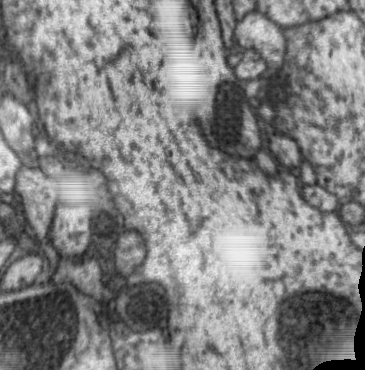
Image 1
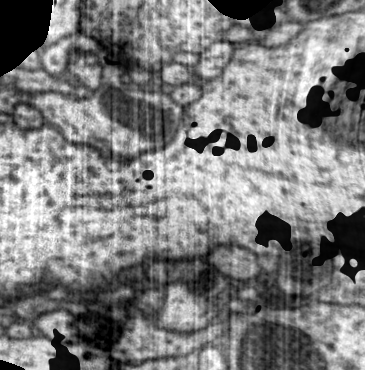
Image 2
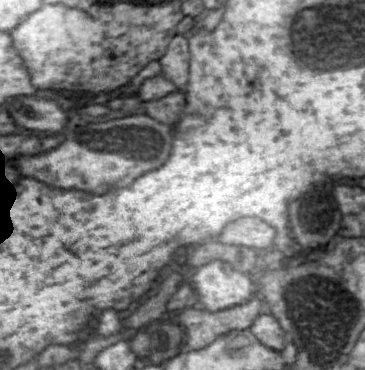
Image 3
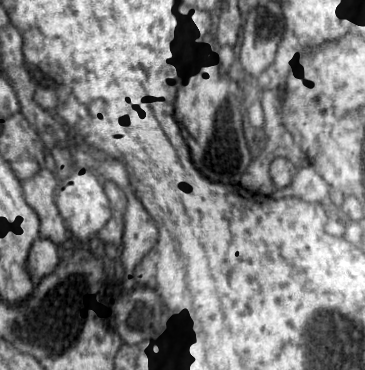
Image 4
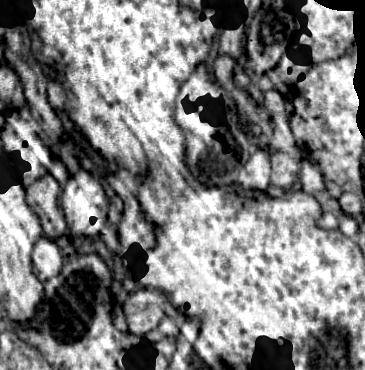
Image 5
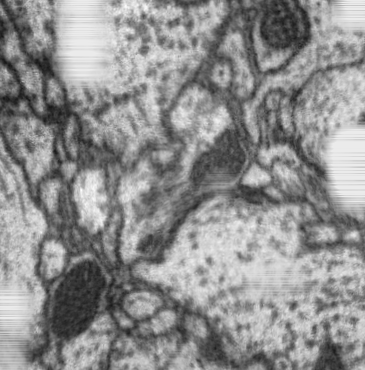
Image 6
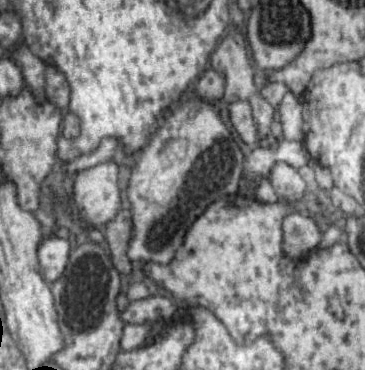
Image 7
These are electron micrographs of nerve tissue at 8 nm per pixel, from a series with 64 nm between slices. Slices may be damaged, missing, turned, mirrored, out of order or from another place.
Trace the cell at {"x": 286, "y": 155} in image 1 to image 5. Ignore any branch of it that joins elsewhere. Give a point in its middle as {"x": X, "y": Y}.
{"x": 285, "y": 171}

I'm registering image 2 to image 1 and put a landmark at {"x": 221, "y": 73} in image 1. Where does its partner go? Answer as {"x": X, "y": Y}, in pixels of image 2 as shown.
{"x": 90, "y": 104}

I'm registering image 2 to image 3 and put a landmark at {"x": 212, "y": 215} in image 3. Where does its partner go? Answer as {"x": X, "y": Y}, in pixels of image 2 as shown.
{"x": 196, "y": 225}

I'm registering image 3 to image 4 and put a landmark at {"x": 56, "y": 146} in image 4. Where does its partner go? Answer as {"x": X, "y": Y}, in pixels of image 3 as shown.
{"x": 157, "y": 306}

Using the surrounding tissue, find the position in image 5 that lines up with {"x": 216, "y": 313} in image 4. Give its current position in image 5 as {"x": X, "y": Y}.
{"x": 215, "y": 310}

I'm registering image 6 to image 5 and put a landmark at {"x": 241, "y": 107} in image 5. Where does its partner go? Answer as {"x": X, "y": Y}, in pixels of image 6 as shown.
{"x": 244, "y": 109}

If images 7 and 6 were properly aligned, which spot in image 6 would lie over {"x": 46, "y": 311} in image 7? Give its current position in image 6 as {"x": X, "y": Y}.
{"x": 42, "y": 313}

